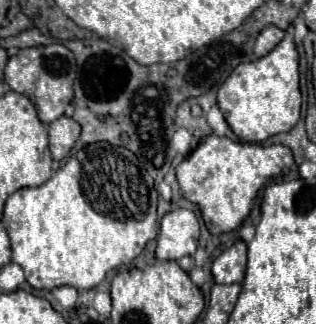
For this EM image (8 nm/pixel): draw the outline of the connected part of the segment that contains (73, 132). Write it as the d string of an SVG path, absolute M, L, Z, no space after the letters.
M60 117L54 123L50 123L48 135L50 135L50 153L52 153L52 159L62 161L64 157L68 157L70 149L78 141L78 137L80 137L80 125L74 119L70 119L70 117Z

